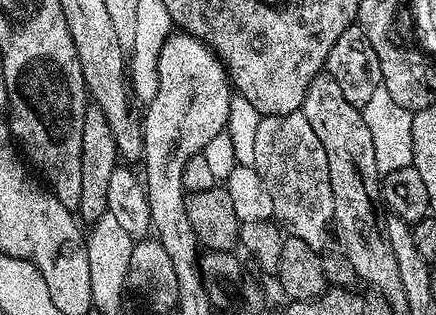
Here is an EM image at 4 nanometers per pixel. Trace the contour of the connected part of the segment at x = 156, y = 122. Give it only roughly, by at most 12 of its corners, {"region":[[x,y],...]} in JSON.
{"region":[[172,32],[141,117],[153,231],[179,288],[201,249],[181,171],[226,130],[233,86],[203,41]]}

